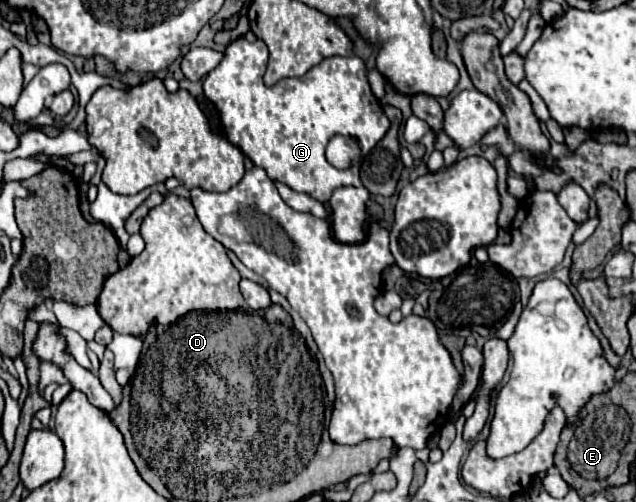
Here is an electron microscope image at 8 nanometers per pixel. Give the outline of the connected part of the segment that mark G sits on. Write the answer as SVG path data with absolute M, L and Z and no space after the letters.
M238 38L226 46L222 62L204 80L204 96L220 112L220 120L228 140L234 146L238 146L242 154L248 156L256 166L264 168L270 180L282 180L292 190L306 192L320 202L328 202L336 188L362 186L358 166L350 166L348 170L338 170L332 164L328 164L324 150L332 136L342 134L356 138L360 150L368 154L390 128L390 122L382 106L378 104L378 98L370 90L366 78L366 64L358 56L346 56L346 58L332 56L324 58L318 66L310 68L302 78L284 78L274 86L266 86L262 82L262 76L265 74L268 59L269 51L262 40L248 42L244 38Z

